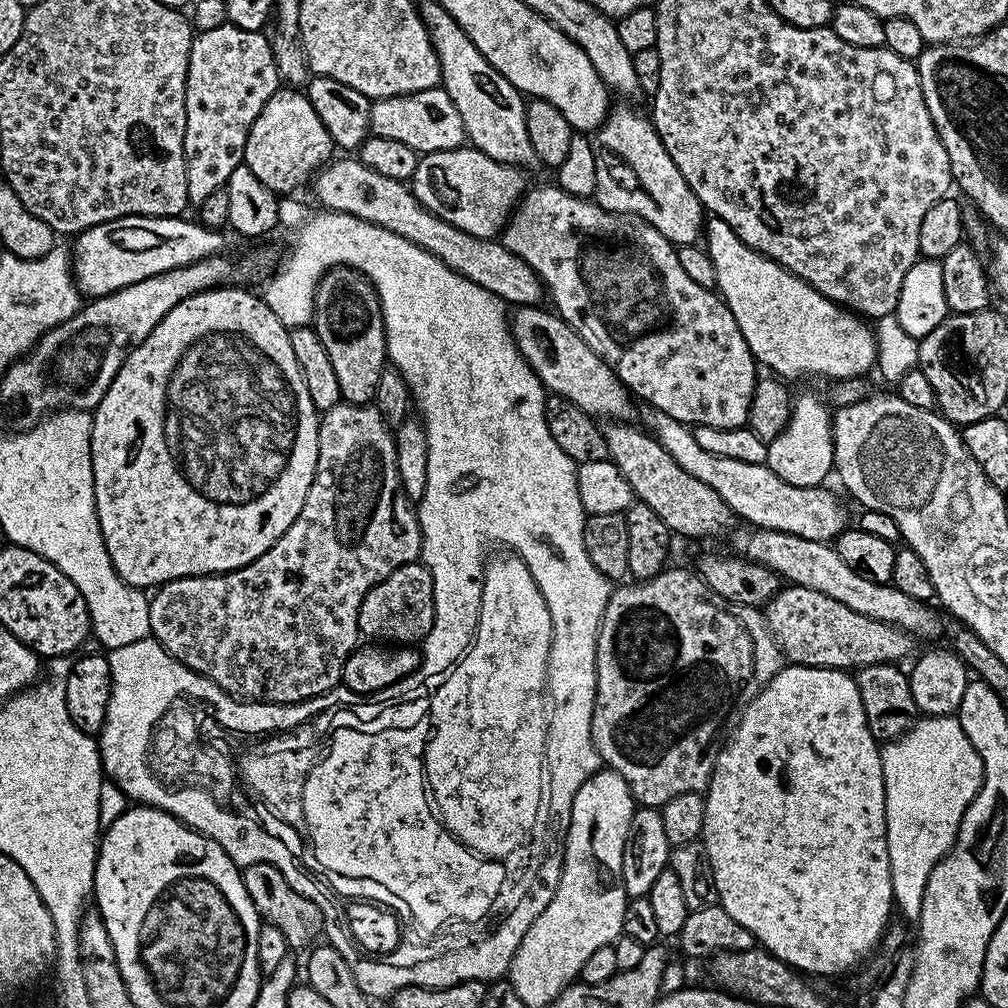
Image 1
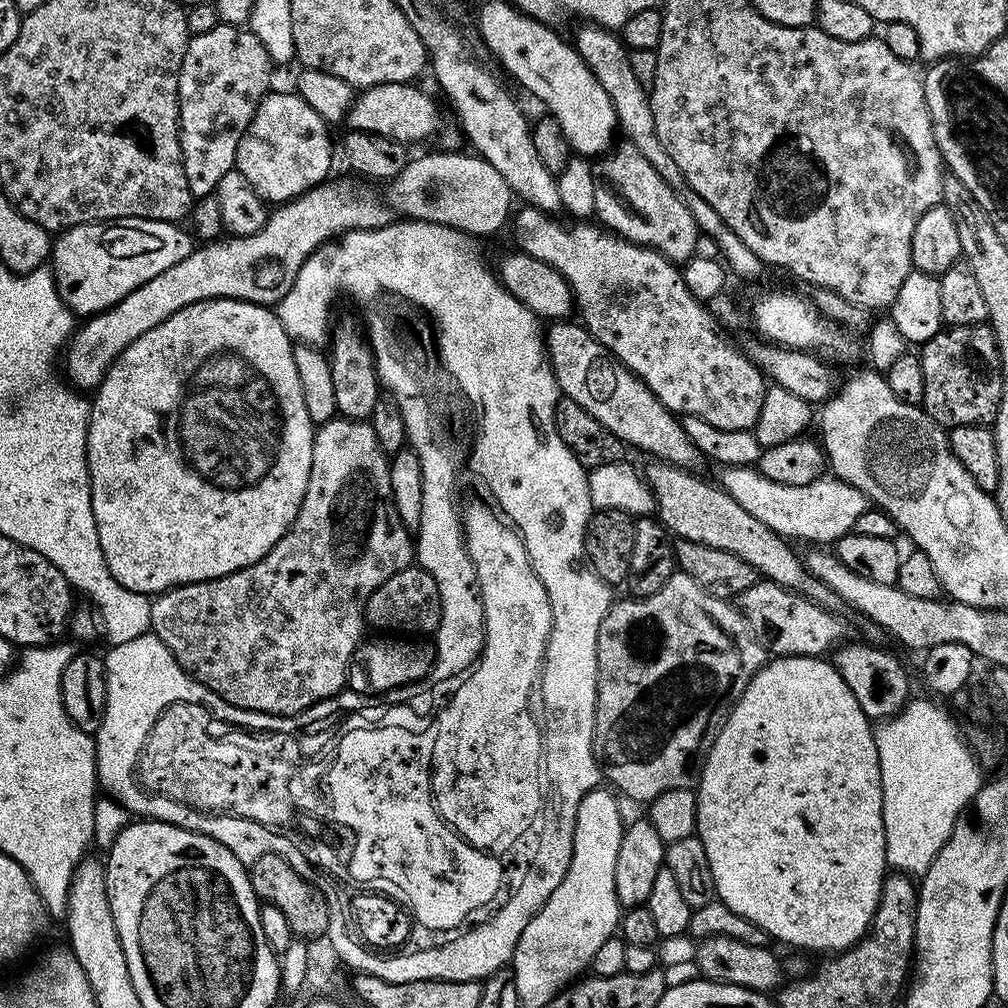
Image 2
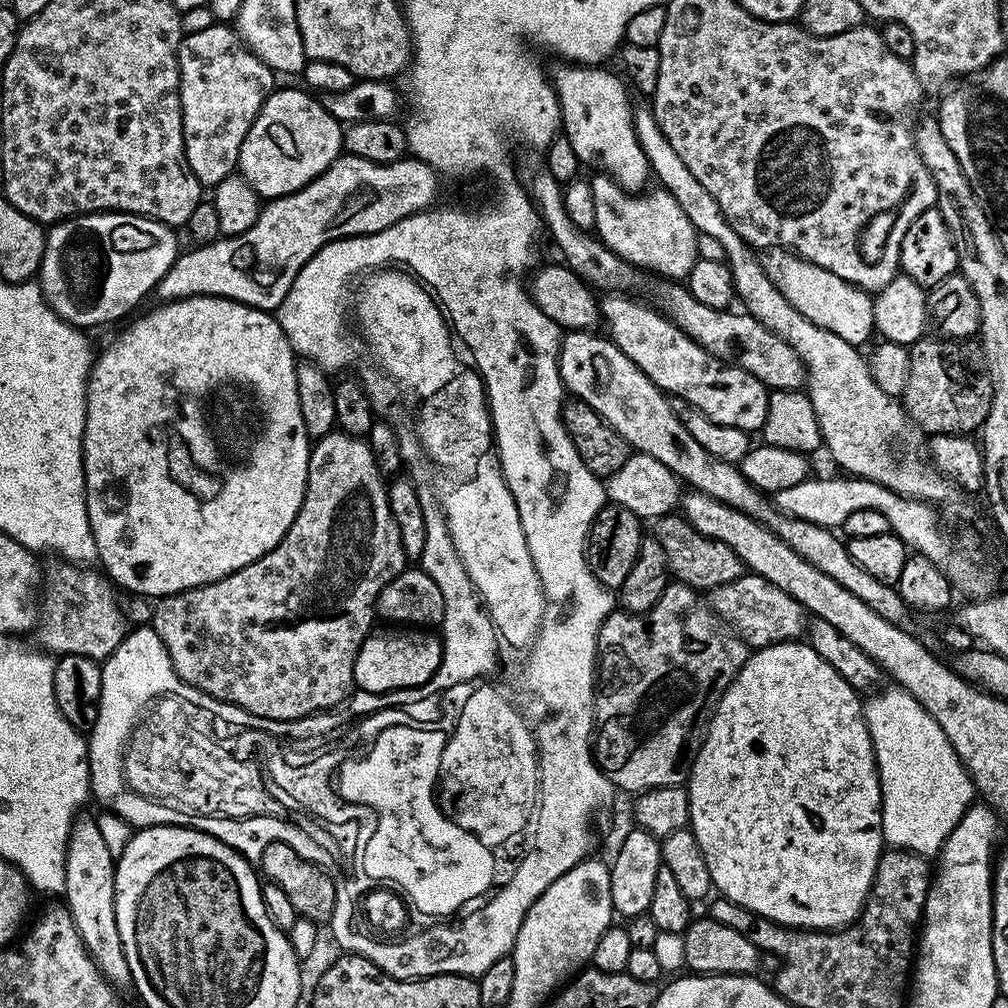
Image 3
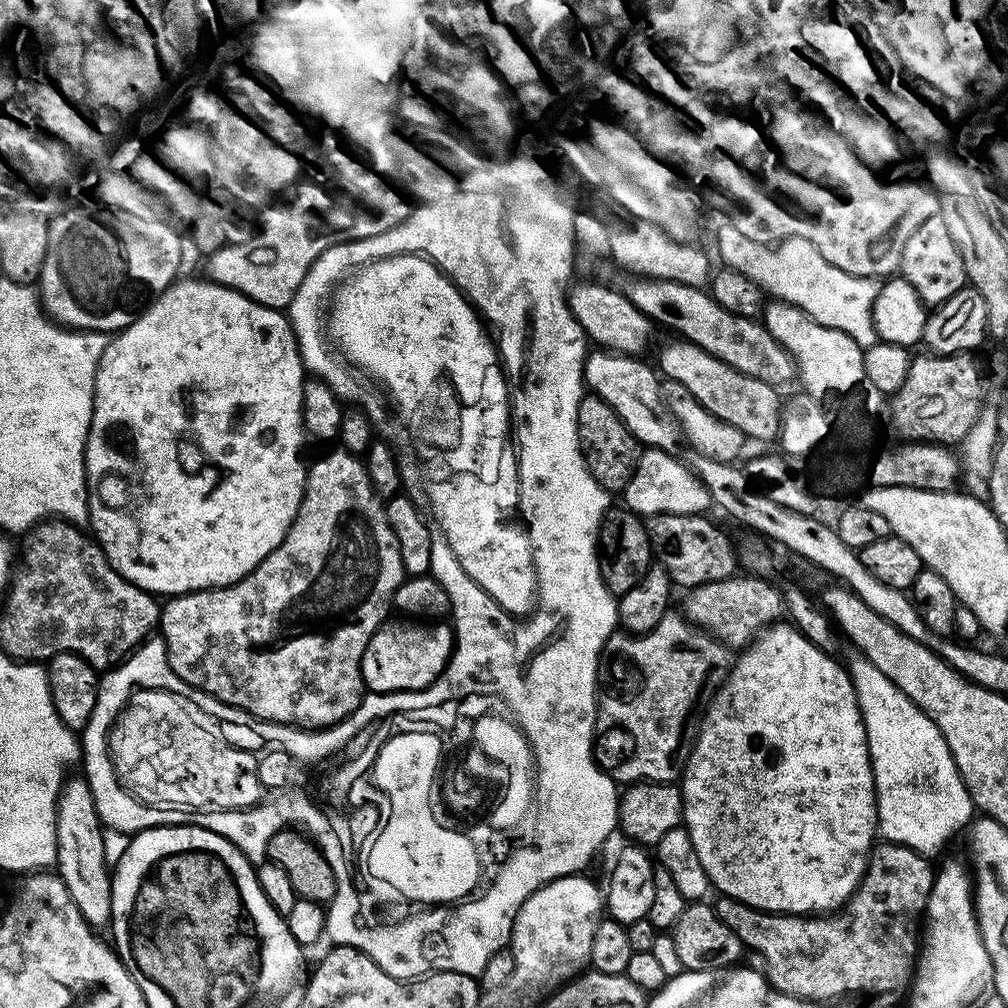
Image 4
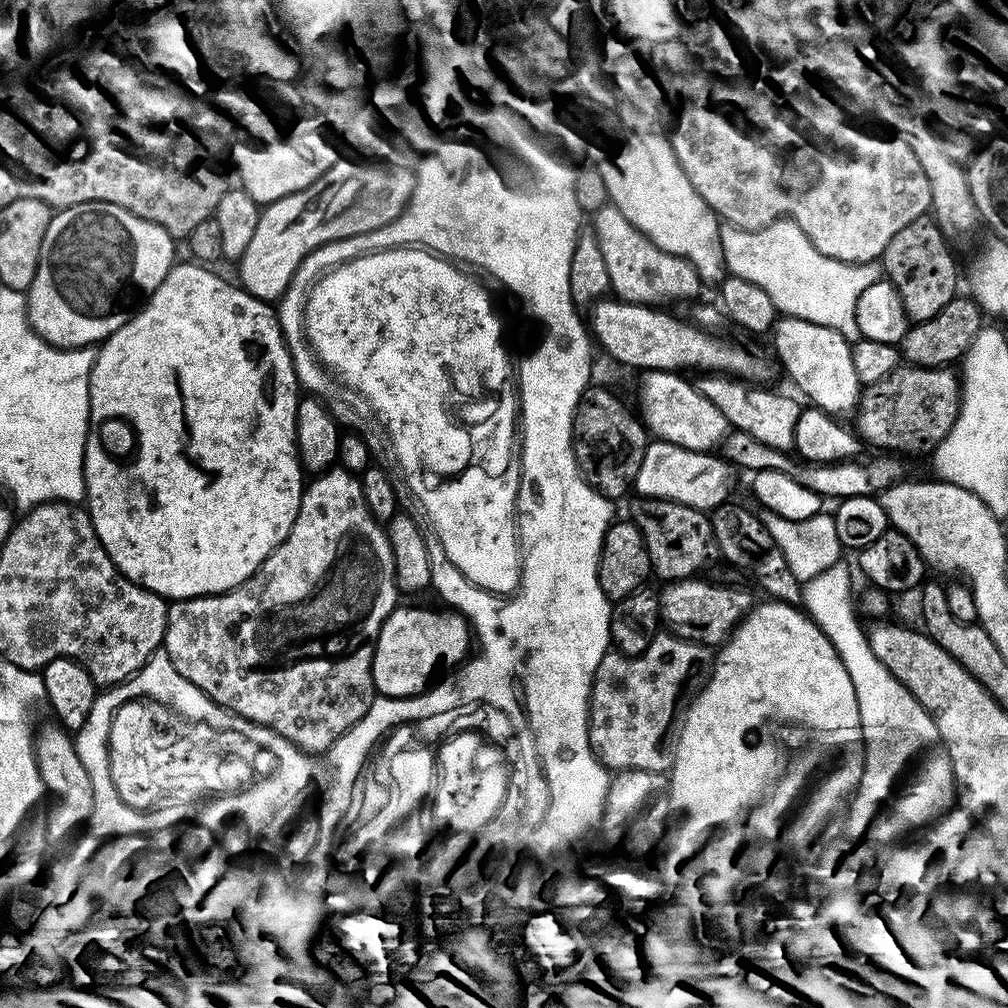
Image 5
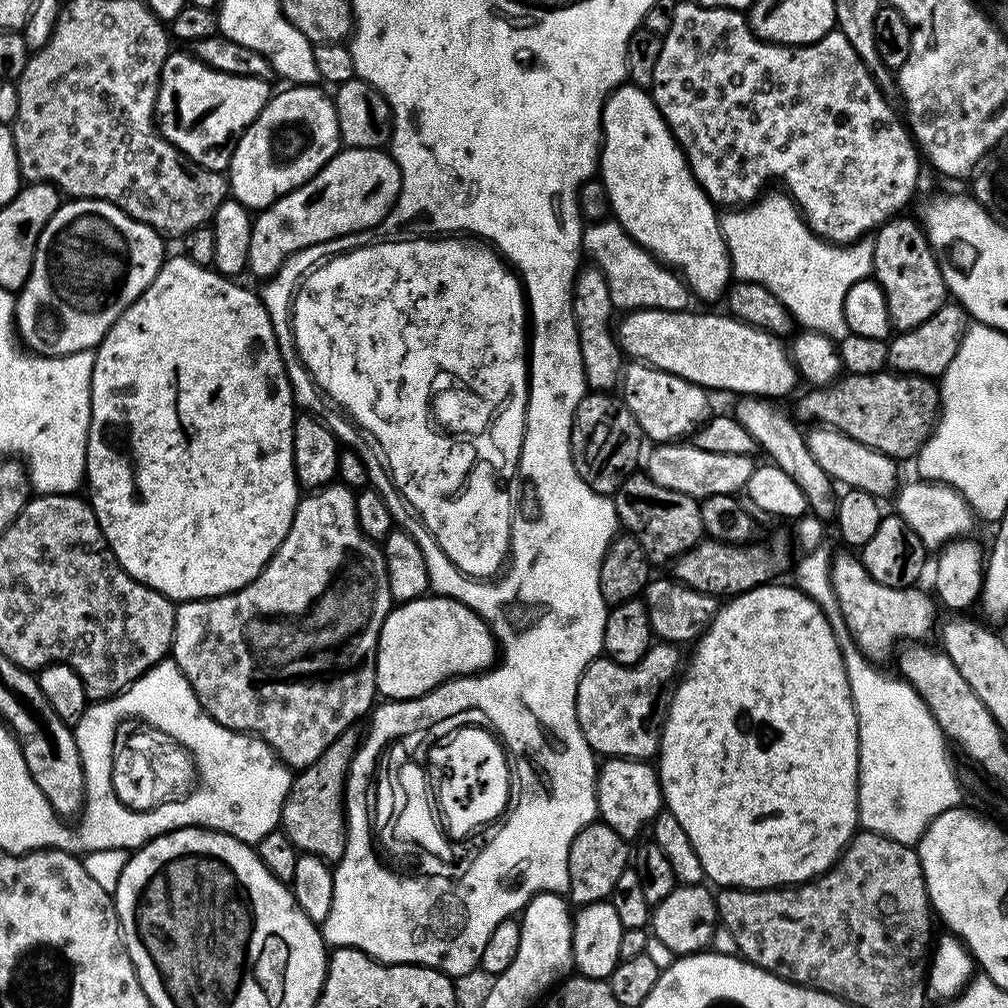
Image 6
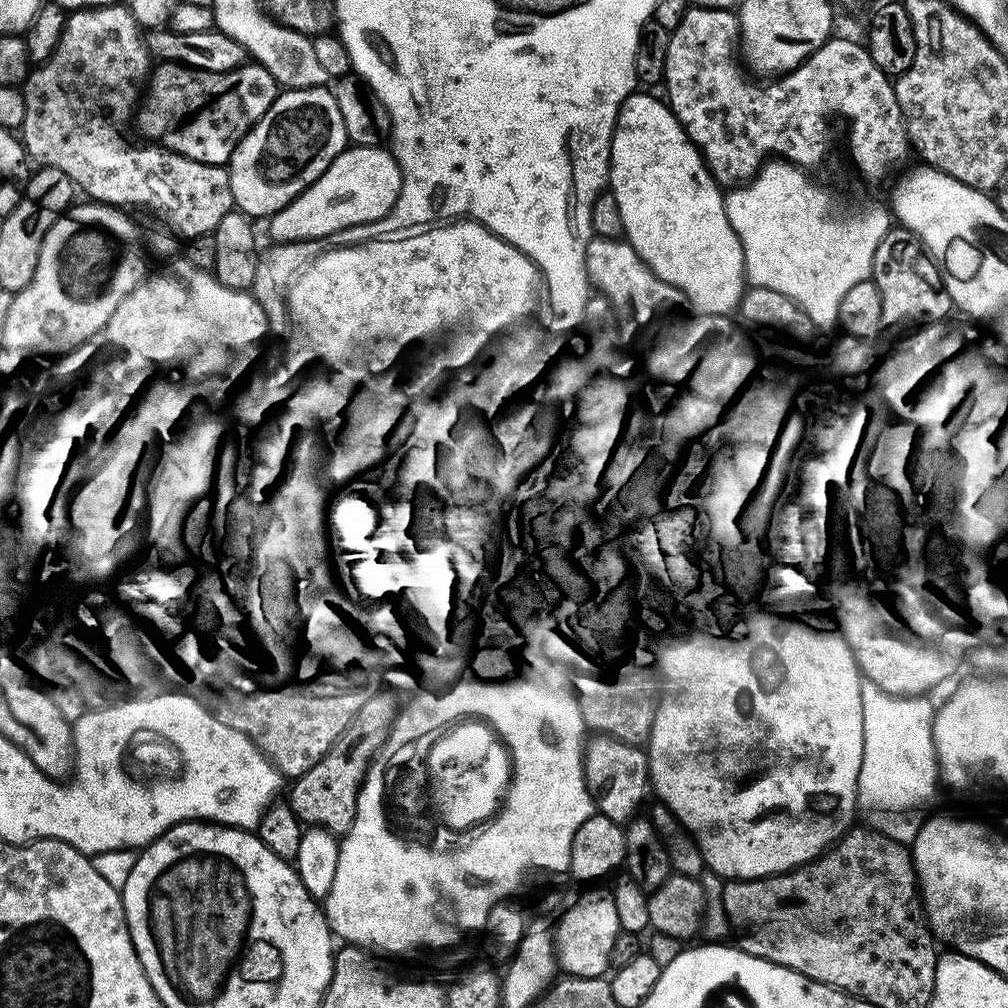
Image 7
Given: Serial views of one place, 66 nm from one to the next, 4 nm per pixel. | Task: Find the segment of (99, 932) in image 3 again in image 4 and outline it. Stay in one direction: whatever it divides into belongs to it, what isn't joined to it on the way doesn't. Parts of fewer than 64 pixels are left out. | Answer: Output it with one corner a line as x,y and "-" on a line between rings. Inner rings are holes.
77,774
68,780
58,792
56,801
56,864
59,875
70,890
74,902
78,906
84,920
93,929
107,925
112,919
112,881
110,864
104,861
104,836
102,825
92,791
87,779

